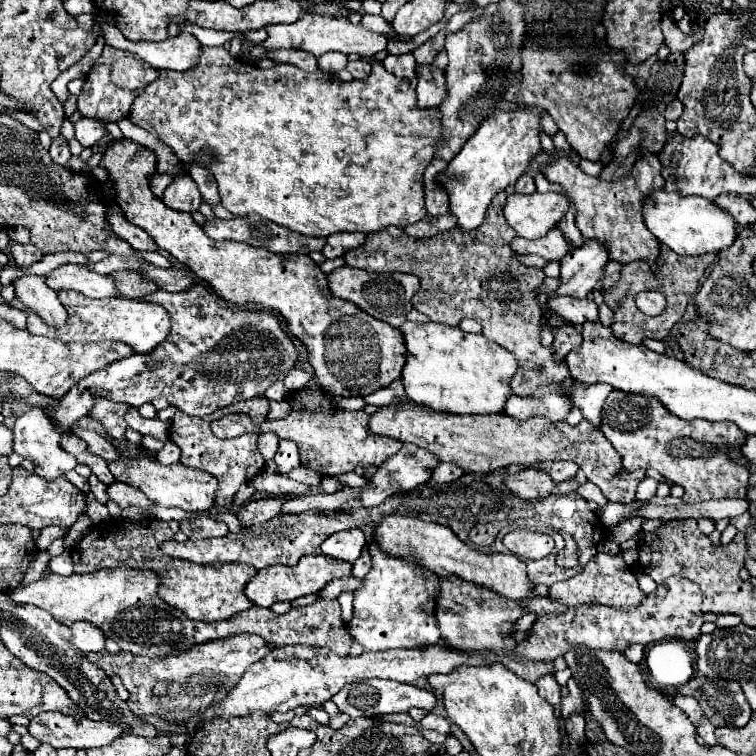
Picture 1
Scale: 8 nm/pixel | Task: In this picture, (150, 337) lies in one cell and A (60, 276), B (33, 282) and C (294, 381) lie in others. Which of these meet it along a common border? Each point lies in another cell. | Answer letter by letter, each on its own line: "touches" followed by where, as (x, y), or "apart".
A: touches (87, 295)
B: touches (44, 320)
C: apart

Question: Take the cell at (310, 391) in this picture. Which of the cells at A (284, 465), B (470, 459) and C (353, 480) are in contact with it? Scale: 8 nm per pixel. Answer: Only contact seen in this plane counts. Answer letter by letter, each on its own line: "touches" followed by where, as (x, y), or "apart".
A: touches (296, 445)
B: touches (380, 434)
C: touches (342, 473)

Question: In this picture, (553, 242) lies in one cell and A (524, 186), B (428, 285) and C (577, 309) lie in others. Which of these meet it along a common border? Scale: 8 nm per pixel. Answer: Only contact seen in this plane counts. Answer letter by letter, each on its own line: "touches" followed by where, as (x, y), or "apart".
A: apart
B: touches (511, 246)
C: apart

